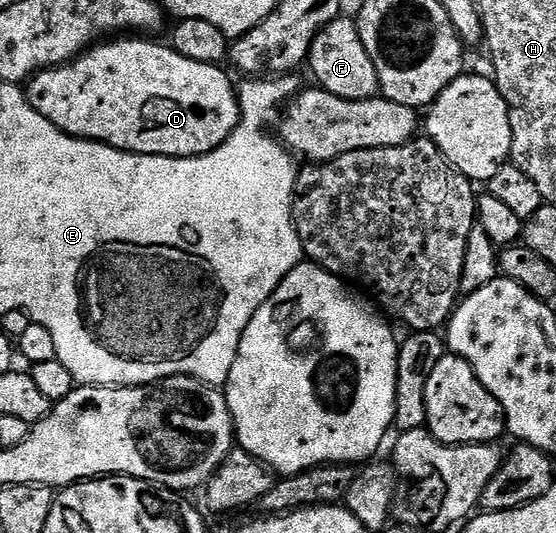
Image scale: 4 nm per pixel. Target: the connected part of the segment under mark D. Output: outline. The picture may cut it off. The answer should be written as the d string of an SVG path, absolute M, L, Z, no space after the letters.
M121 36L116 40L94 45L63 66L54 66L52 70L40 70L27 82L27 97L31 108L35 108L39 116L47 116L47 120L51 120L51 124L55 124L63 132L73 134L76 138L90 138L93 142L105 142L108 146L114 146L132 154L154 154L164 158L194 158L219 148L219 144L223 144L223 140L227 140L231 132L235 132L237 122L241 119L241 103L238 91L235 89L235 82L233 86L232 80L221 71L220 65L212 66L199 64L199 60L187 60L187 56L179 56L179 52L173 49L172 45L160 46L153 41L157 40L150 40L145 36Z

